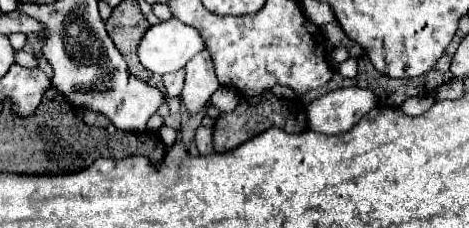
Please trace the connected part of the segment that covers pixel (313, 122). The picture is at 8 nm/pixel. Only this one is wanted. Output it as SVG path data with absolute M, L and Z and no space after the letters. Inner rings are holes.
M343 87L325 93L307 107L309 127L323 135L347 133L377 105L375 95L361 87Z

